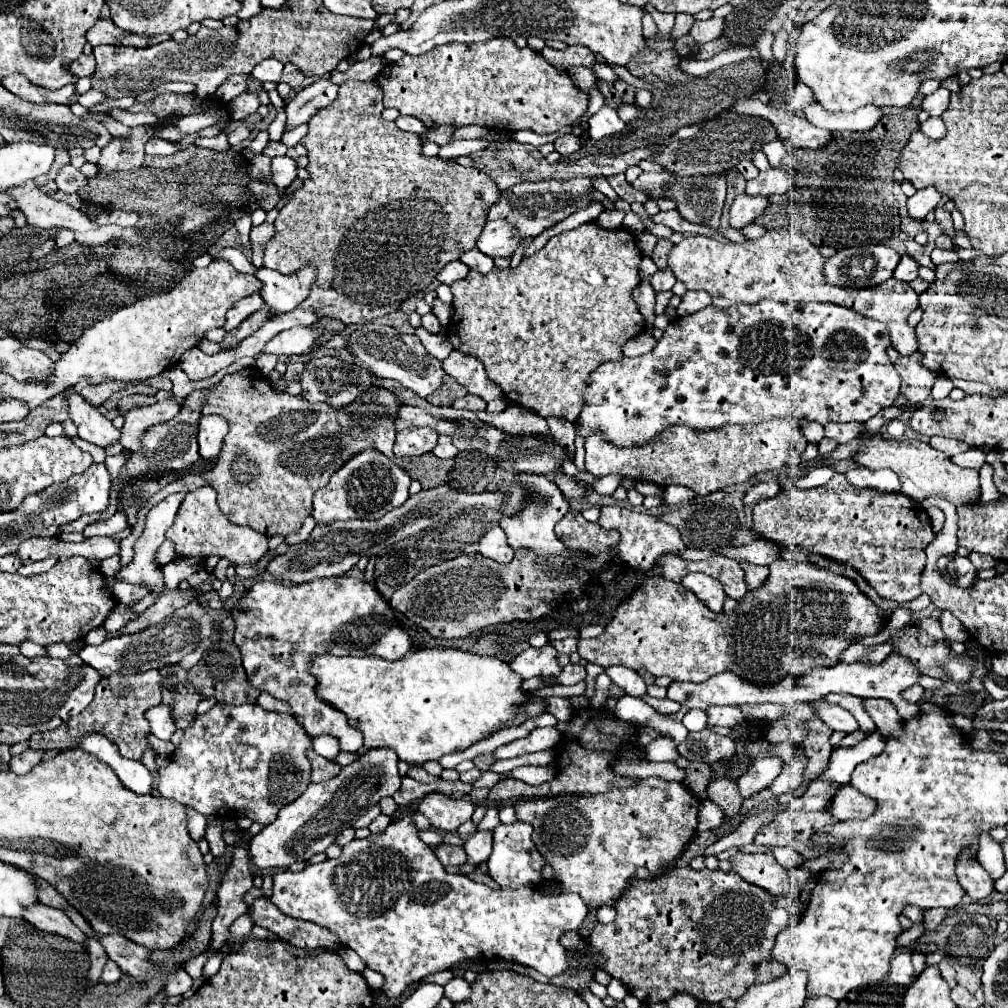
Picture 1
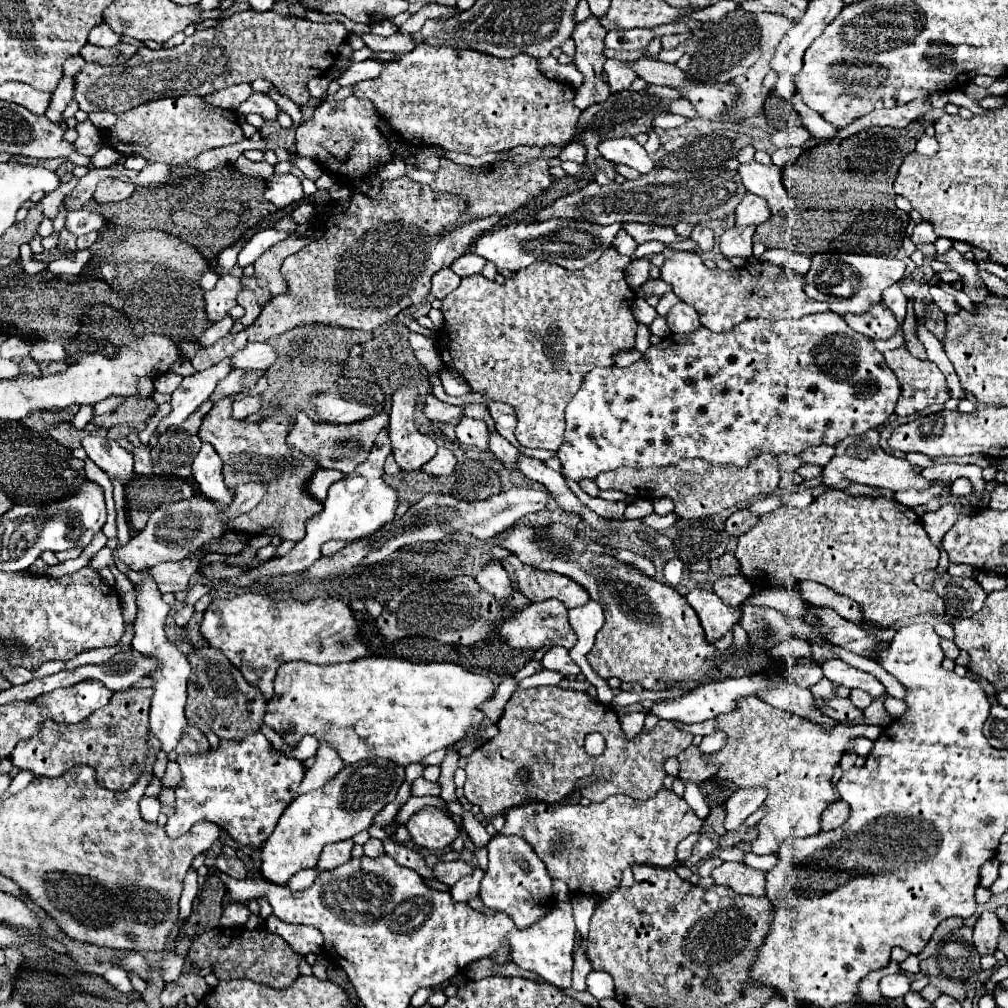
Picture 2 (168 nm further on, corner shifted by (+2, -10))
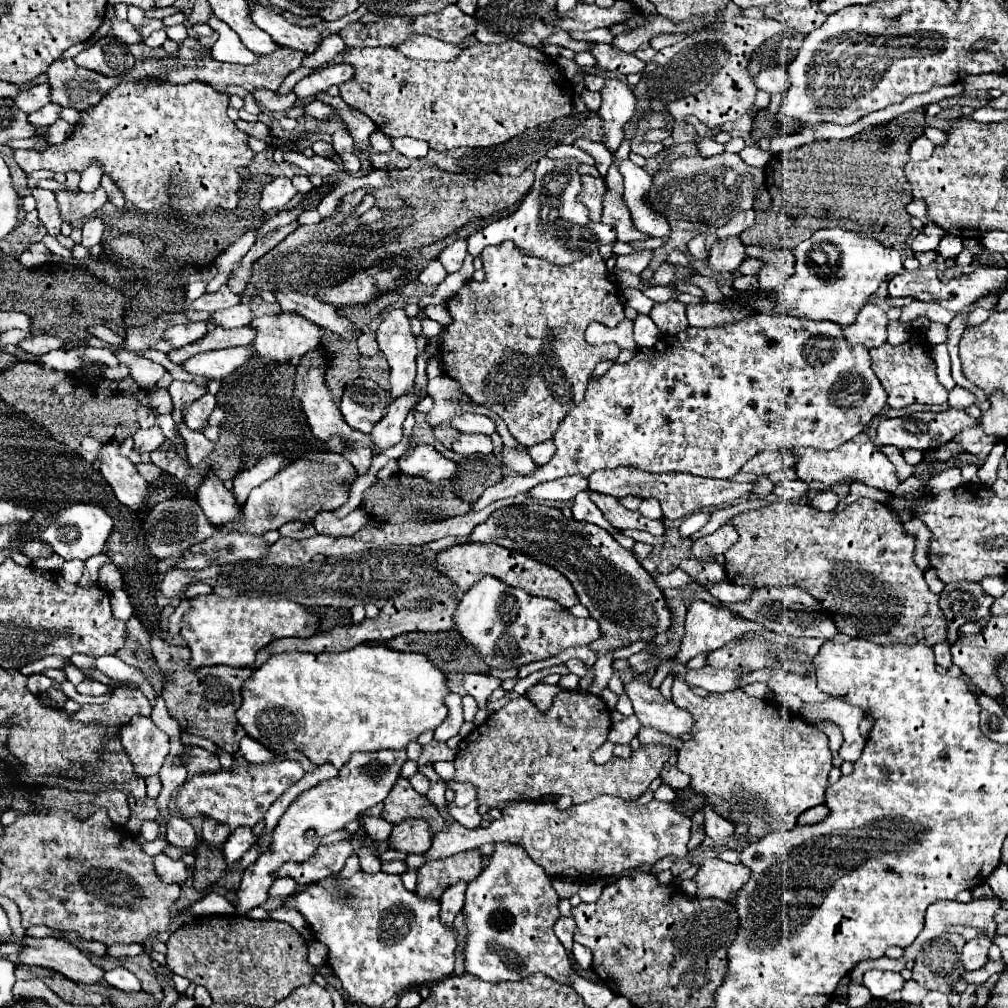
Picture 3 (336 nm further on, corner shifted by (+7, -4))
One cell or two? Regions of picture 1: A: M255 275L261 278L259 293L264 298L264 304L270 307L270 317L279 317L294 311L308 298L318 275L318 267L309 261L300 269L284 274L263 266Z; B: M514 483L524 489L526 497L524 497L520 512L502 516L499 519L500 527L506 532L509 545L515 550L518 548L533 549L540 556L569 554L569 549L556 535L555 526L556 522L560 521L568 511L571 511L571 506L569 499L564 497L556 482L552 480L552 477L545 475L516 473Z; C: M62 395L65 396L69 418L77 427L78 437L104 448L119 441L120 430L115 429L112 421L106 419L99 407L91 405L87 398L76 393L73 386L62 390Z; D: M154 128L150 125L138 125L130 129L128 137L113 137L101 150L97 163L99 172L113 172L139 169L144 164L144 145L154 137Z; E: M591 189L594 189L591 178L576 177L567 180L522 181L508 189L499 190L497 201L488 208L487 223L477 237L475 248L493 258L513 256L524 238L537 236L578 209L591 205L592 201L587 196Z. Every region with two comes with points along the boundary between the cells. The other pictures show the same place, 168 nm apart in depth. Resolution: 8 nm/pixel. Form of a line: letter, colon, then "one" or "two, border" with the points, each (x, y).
A: one
B: one
C: one
D: one
E: two, border (487, 220), (505, 220), (516, 230), (521, 239)

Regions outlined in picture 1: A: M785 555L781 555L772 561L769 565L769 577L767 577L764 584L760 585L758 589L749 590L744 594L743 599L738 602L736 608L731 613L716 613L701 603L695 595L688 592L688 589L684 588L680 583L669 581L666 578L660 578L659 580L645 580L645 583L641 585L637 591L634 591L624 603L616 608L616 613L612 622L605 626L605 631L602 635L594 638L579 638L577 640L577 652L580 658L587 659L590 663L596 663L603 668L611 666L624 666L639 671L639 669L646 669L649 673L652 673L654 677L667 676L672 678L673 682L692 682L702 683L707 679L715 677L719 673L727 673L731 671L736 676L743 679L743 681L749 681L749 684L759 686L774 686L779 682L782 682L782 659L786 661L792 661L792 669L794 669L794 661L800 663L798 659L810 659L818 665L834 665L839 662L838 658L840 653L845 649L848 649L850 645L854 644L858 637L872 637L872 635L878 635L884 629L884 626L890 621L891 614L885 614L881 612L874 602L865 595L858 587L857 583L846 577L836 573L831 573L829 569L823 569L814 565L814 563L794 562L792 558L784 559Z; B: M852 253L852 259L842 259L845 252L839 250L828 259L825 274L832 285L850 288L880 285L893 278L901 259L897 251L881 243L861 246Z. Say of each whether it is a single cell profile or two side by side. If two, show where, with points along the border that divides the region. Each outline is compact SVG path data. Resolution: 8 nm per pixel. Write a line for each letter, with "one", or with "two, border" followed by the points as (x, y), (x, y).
A: one
B: one

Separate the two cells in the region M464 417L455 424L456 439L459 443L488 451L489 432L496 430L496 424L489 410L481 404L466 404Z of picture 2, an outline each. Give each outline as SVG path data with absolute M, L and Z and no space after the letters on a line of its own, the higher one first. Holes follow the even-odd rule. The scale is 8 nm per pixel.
M466 404L462 407L464 409L464 416L474 418L480 421L484 421L486 423L488 431L493 432L496 430L496 424L490 415L489 410L481 404Z
M464 416L461 422L455 424L455 434L459 443L476 447L481 451L488 451L489 434L483 420Z

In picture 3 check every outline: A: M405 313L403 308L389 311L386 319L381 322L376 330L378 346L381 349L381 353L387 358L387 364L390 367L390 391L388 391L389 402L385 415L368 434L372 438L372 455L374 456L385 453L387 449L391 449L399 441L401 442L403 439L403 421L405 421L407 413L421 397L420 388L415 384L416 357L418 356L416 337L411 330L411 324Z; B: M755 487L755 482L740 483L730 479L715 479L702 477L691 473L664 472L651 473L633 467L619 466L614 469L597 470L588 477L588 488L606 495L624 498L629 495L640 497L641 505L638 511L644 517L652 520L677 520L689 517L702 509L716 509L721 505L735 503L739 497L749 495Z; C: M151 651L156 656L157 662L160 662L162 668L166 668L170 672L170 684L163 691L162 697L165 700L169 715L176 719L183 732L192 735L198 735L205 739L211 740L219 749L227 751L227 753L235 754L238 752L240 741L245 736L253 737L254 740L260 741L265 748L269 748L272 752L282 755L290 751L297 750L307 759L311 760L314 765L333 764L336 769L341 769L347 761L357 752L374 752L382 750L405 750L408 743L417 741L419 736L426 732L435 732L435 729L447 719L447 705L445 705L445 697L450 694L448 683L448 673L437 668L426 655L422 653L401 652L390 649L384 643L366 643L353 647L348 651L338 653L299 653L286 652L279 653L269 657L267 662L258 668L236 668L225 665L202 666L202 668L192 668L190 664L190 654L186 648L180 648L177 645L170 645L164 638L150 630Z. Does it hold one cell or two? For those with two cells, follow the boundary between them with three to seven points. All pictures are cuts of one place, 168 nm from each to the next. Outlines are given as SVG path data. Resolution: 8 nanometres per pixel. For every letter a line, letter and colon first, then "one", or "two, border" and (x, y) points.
A: two, border (415, 386), (407, 393), (389, 400)
B: two, border (642, 499), (654, 497), (660, 505), (663, 517)
C: two, border (254, 668), (241, 686), (242, 700), (235, 711), (236, 721), (247, 735)

